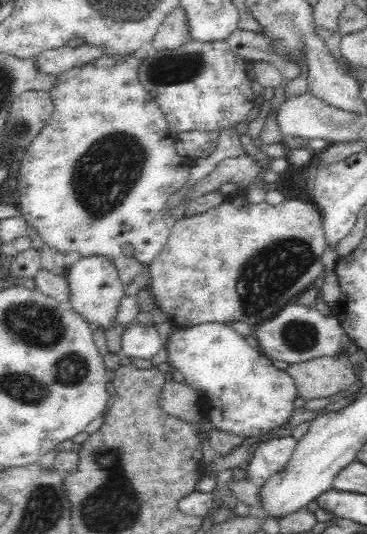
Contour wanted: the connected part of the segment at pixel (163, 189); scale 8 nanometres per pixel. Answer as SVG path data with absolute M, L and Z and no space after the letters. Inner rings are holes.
M106 54L94 59L88 64L76 66L58 74L56 76L56 84L48 90L48 94L54 103L55 112L51 119L40 130L40 134L36 135L34 141L26 149L26 154L22 158L22 168L18 172L18 180L20 180L20 206L22 218L32 226L36 232L44 240L43 244L47 244L50 248L55 248L58 252L77 253L81 258L86 256L105 256L113 260L120 274L122 285L126 285L126 266L124 266L124 253L122 252L124 244L129 244L134 248L134 260L141 265L149 265L156 255L164 248L164 244L168 242L172 228L177 223L176 218L172 216L172 212L166 210L166 202L168 198L175 192L178 192L190 178L190 168L193 166L193 160L188 157L178 155L176 151L176 138L174 132L168 126L164 118L163 111L160 110L156 99L142 86L138 80L138 70L140 60L134 55L116 54L116 56L108 56Z

